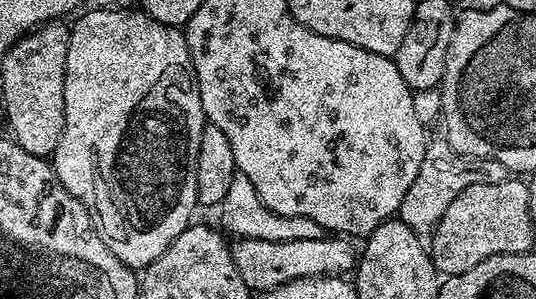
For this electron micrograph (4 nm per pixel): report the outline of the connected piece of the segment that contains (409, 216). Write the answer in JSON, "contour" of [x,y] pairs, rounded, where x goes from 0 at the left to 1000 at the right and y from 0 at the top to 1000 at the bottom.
{"contour":[[[815,458],[813,468],[808,462],[787,525],[787,552],[780,552],[780,592],[772,592],[772,612],[765,619],[765,632],[757,632],[757,659],[750,659],[743,729],[757,753],[765,753],[765,766],[778,779],[812,773],[825,712],[832,712],[832,699],[840,699],[840,672],[847,672],[847,659],[854,659],[854,645],[862,645],[862,632],[886,612],[912,609],[912,599],[916,609],[927,612],[950,595],[951,575],[944,559],[920,555],[918,585],[910,585],[910,572],[903,559],[909,555],[901,542],[882,538],[856,518],[826,462]]]}

